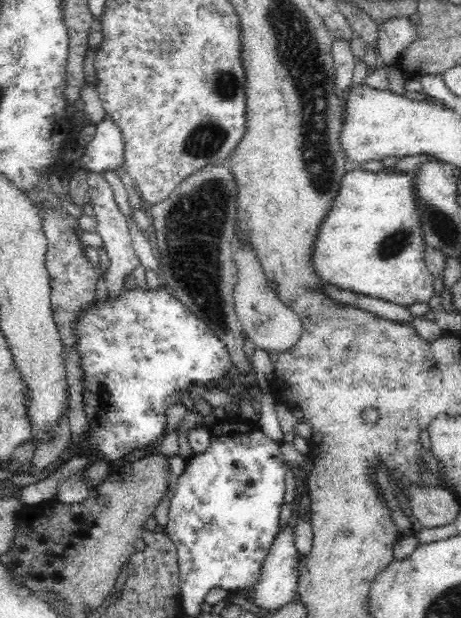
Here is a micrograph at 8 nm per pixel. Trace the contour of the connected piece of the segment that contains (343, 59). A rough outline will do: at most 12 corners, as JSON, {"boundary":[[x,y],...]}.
{"boundary":[[333,39],[335,92],[344,103],[357,61],[348,41]]}

